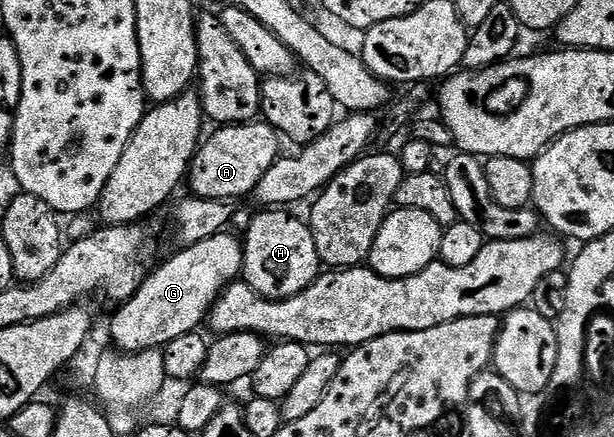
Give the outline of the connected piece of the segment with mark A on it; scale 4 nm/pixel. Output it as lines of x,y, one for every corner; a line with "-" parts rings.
253,121
251,123
234,123
220,125
215,128
212,136
205,138
196,149
196,156
192,159
192,165
188,168
186,176
187,186
192,186
191,194
198,199
222,199
225,201
237,201
245,195
251,196
252,191
262,181
262,173
274,165
274,161
281,158
280,143
282,136
270,126
267,121

